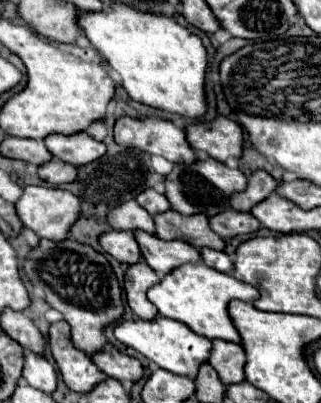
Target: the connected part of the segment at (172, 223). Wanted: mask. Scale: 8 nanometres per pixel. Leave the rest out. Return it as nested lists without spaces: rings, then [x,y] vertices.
[[[168,210],[166,214],[160,214],[154,218],[156,224],[156,236],[162,240],[184,240],[192,244],[194,248],[212,248],[212,250],[224,250],[226,242],[212,232],[208,218],[186,218],[178,214],[176,210]]]

